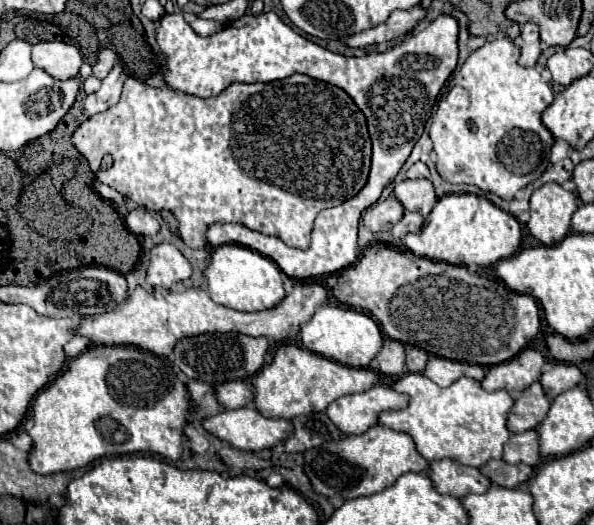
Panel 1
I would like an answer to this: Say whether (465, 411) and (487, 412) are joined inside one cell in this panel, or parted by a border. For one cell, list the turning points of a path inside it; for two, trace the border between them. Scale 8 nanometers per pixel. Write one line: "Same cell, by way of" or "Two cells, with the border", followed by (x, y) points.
Same cell, by way of (476, 404)

